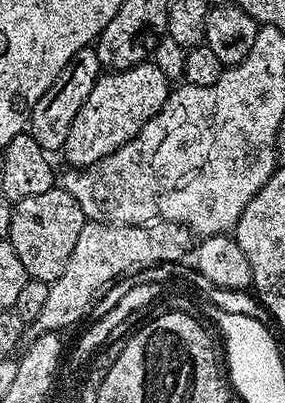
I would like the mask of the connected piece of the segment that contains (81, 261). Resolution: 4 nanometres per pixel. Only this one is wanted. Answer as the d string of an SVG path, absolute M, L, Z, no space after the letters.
M86 222L83 230L79 230L79 238L75 241L75 250L71 250L71 258L67 262L67 270L59 274L59 278L49 284L47 302L43 302L43 310L36 320L32 321L31 328L34 333L56 332L61 328L69 328L77 324L85 316L85 303L92 298L93 292L108 286L112 280L120 276L133 276L136 272L145 272L148 268L156 269L166 262L180 261L180 256L186 252L191 244L191 233L188 228L179 224L153 222L148 226L144 224L106 224L104 222Z

